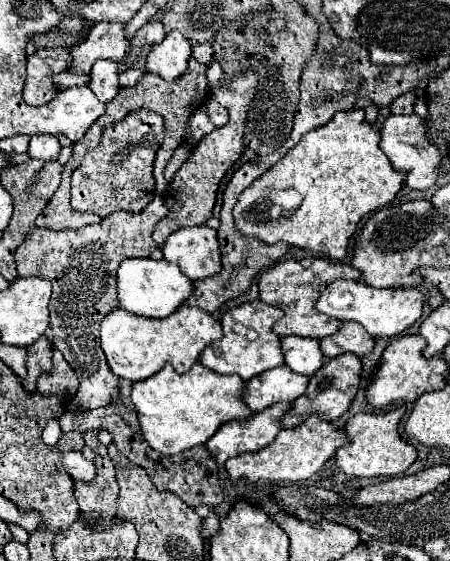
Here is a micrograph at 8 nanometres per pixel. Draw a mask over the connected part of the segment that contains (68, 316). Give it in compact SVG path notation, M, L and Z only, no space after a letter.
M156 196L142 212L114 212L106 216L102 222L80 228L80 230L48 230L34 228L26 234L24 242L16 250L16 270L18 276L30 278L48 278L52 282L52 298L50 298L50 328L52 328L52 346L60 350L66 362L78 374L78 394L70 402L72 412L81 412L82 407L90 409L108 406L118 400L118 376L114 376L108 368L106 356L100 348L100 322L106 314L118 308L116 300L116 270L126 258L144 258L150 256L158 244L152 240L152 230L160 218L168 214L162 196Z

